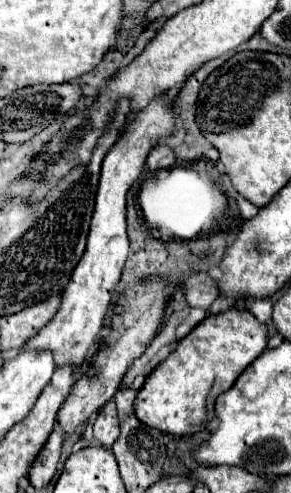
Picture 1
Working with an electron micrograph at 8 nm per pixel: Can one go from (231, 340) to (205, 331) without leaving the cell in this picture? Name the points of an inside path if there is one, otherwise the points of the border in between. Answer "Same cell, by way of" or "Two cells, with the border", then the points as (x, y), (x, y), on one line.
Same cell, by way of (219, 333)

